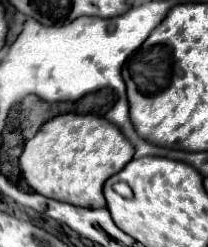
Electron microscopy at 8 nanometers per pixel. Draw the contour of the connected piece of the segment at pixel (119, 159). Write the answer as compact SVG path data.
M66 113L46 121L26 143L20 155L20 169L28 185L44 197L78 207L104 207L102 185L134 157L134 147L122 131L98 115Z

